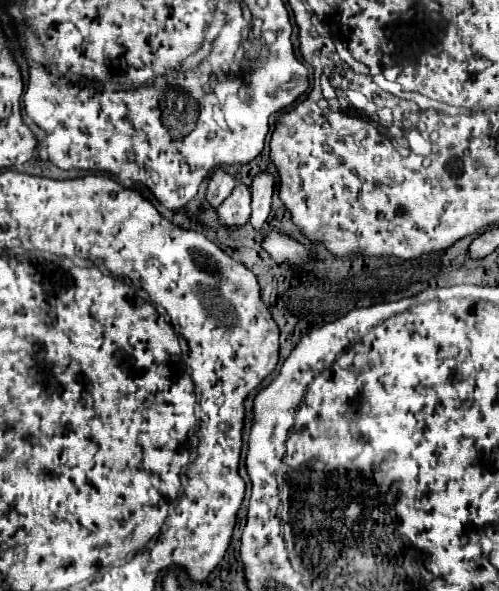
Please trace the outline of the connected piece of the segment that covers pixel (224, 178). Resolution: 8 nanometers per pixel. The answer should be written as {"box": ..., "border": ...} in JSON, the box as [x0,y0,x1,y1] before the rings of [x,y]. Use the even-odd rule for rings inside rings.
{"box":[206,168,236,208],"border":[[[222,168],[214,170],[214,174],[210,176],[210,182],[208,182],[208,190],[206,190],[208,202],[214,208],[218,208],[230,196],[234,186],[236,186],[236,180],[228,172],[224,172]]]}

